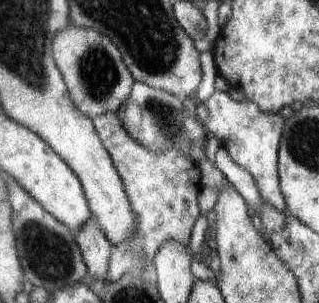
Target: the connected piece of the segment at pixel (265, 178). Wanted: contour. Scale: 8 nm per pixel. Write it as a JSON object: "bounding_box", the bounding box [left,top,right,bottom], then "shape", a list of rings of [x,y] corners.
{"bounding_box":[203,87,287,212],"shape":[[[218,87],[204,102],[208,109],[208,118],[203,126],[209,137],[216,136],[228,151],[230,158],[240,168],[244,168],[254,179],[257,191],[264,203],[284,212],[287,206],[280,192],[277,173],[277,154],[282,138],[284,119],[280,114],[262,112],[253,102],[238,102],[226,92],[225,87]]]}

